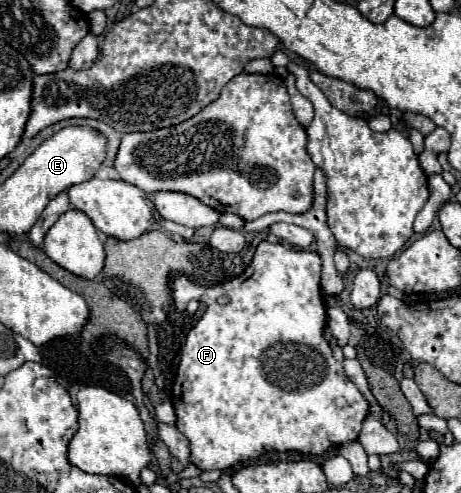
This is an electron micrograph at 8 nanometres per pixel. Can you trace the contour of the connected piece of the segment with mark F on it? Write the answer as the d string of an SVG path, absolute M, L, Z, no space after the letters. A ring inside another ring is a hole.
M263 240L257 246L257 252L255 252L251 264L243 270L241 276L237 276L225 284L209 286L209 288L193 284L187 276L175 276L171 290L173 290L174 304L180 311L185 311L191 300L201 300L207 304L203 318L187 334L187 342L181 352L181 362L179 362L179 370L177 370L177 378L175 378L175 386L173 386L173 398L171 398L171 402L177 410L177 428L189 440L191 464L195 464L199 470L227 470L237 462L245 462L249 458L259 456L263 450L281 450L281 452L293 450L293 452L303 452L303 454L323 454L329 448L335 448L343 442L357 440L357 436L361 432L361 424L369 412L369 402L363 398L359 388L347 378L343 364L333 358L329 342L323 338L323 330L327 326L327 308L325 308L323 292L321 292L321 256L317 252L291 250L285 244L271 244L271 242ZM221 294L229 296L231 302L227 306L219 306L215 302L215 298Z

